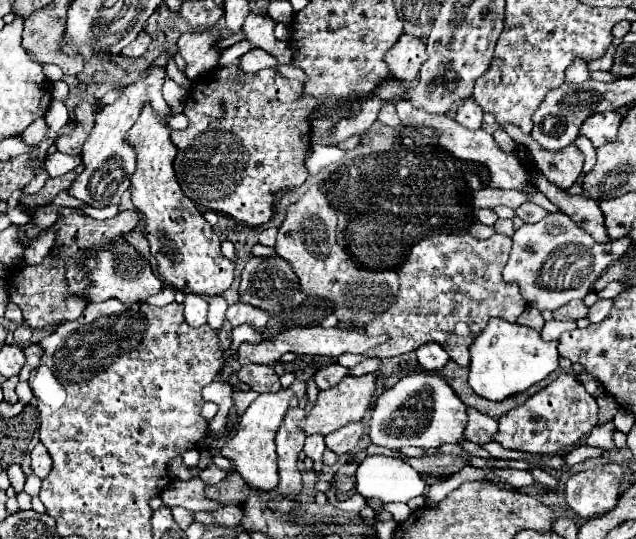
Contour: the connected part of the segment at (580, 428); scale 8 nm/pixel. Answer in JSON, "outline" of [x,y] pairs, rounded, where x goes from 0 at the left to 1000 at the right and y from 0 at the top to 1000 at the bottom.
{"outline":[[[881,694],[868,712],[833,735],[821,753],[792,768],[783,783],[786,794],[777,805],[777,816],[786,820],[792,831],[877,842],[899,831],[940,787],[940,750],[934,735],[928,735],[921,720],[909,709],[906,698]]]}

